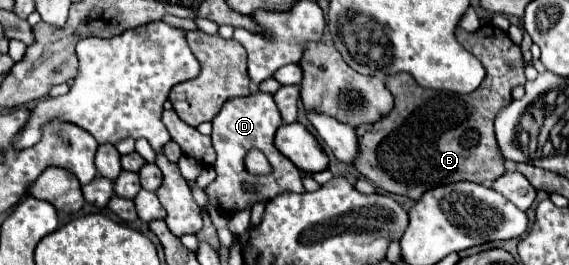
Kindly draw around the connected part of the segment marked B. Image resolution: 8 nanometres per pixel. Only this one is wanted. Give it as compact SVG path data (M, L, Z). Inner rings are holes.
M488 23L472 33L458 27L456 39L486 69L486 77L474 93L456 95L428 91L420 89L408 73L394 73L392 77L386 77L388 91L394 95L394 109L376 125L362 125L356 129L360 155L356 157L354 167L364 179L386 193L404 195L416 201L424 191L438 185L454 181L488 185L506 171L494 137L494 117L512 101L512 87L526 83L522 51L502 29Z

